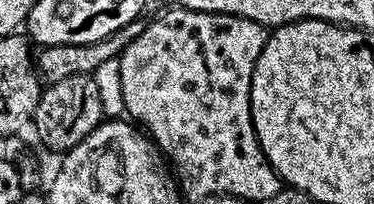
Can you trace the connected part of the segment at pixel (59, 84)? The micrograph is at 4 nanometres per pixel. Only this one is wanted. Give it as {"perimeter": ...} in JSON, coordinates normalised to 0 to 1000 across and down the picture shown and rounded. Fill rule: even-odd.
{"perimeter":[[[246,368],[182,373],[174,392],[134,407],[107,456],[88,593],[107,647],[110,701],[123,730],[176,745],[238,667],[278,593],[275,461]]]}

